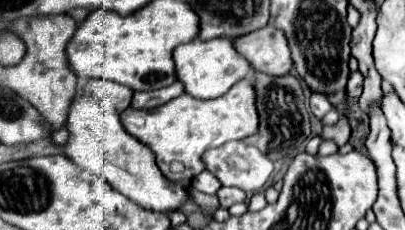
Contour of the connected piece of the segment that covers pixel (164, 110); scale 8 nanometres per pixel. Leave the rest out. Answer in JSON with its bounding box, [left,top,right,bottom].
[121,75,259,181]

